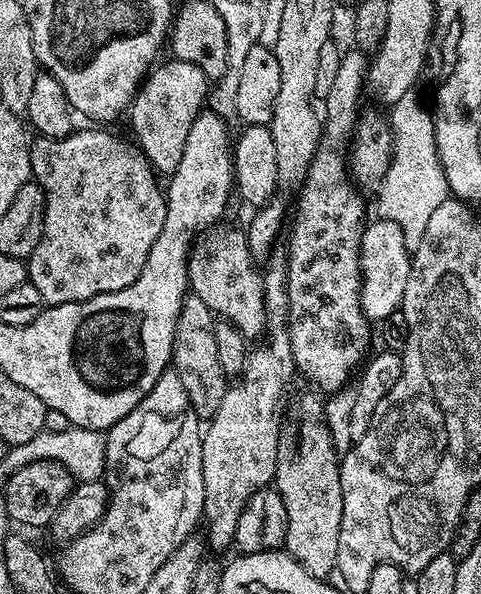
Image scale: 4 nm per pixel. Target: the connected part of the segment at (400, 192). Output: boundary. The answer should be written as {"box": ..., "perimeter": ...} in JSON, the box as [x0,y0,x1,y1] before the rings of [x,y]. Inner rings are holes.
{"box":[375,92,450,251],"perimeter":[[[415,92],[407,93],[398,103],[391,106],[392,162],[382,179],[380,188],[375,190],[376,213],[381,221],[398,223],[409,250],[415,251],[426,235],[430,215],[450,194],[442,163],[438,159],[438,147],[434,139],[434,119],[431,112],[416,98]]]}

